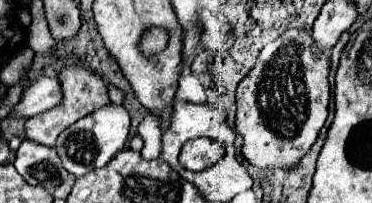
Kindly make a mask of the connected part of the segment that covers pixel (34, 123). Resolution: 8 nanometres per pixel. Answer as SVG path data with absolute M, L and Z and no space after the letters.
M81 62L77 64L71 64L71 66L63 66L59 72L57 72L57 80L61 84L61 92L63 92L63 102L61 106L55 106L43 114L37 114L33 118L29 118L25 122L25 138L37 142L37 144L45 144L45 146L55 146L55 140L57 136L73 122L77 122L79 118L87 116L87 114L93 114L95 110L111 104L109 100L109 82L93 72L89 66L83 66Z

